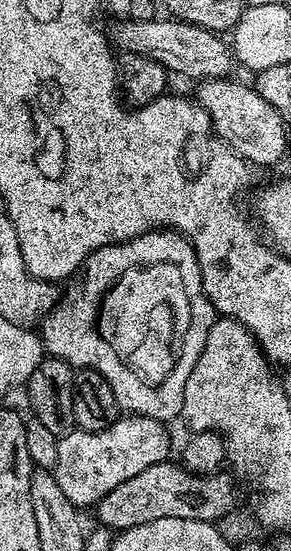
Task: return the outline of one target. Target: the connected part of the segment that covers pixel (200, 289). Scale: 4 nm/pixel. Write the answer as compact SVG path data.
M173 231L145 233L143 237L138 237L134 241L128 241L121 245L106 245L91 253L83 268L83 275L83 285L76 288L70 296L63 296L55 306L54 312L41 322L40 336L45 352L57 360L68 362L71 368L96 370L112 387L115 399L127 414L151 417L156 421L170 423L173 417L177 418L182 412L184 383L188 383L188 375L192 371L192 367L196 367L196 363L200 359L200 351L204 351L204 339L208 339L208 331L216 319L212 303L204 291L202 272L194 254L194 246L181 233Z

